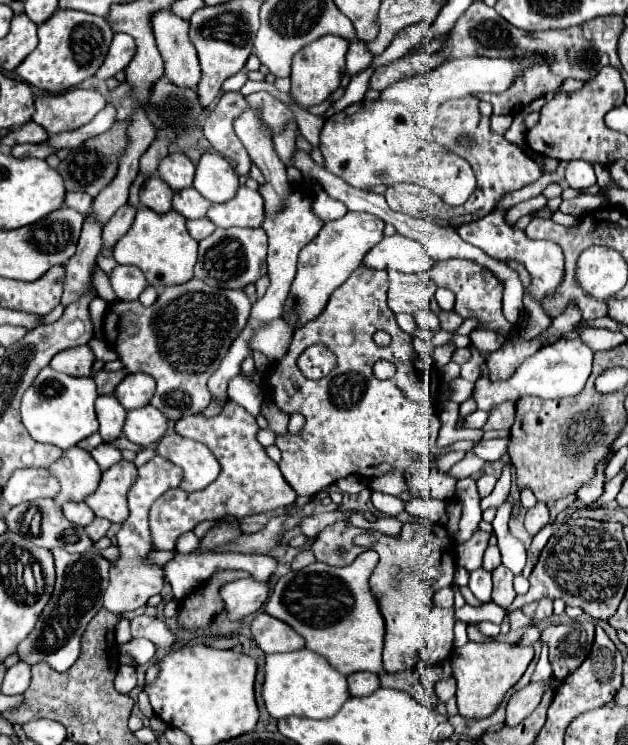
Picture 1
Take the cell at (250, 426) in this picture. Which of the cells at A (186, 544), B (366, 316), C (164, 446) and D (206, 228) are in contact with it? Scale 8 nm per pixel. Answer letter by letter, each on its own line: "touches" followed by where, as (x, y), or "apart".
A: touches (179, 536)
B: touches (285, 480)
C: touches (209, 451)
D: apart

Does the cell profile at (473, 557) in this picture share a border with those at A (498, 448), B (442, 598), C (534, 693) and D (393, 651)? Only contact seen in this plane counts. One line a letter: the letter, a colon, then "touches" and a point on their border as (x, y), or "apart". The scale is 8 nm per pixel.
A: apart
B: apart
C: apart
D: touches (454, 555)

